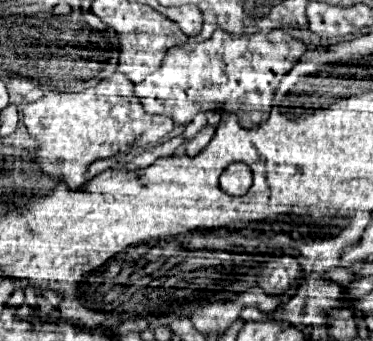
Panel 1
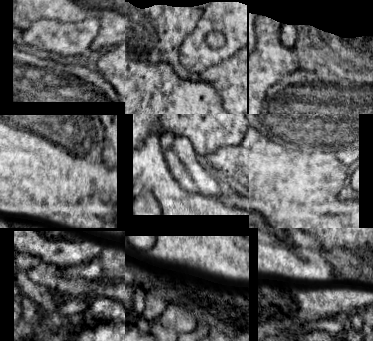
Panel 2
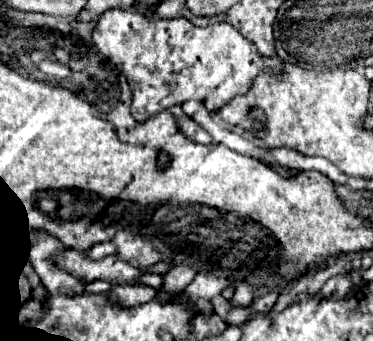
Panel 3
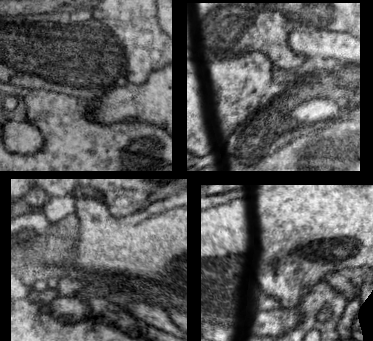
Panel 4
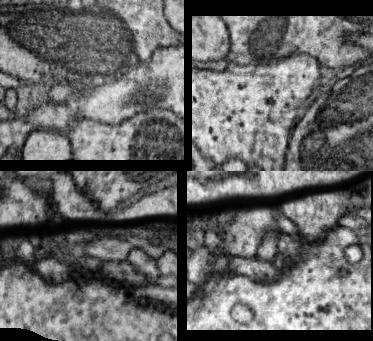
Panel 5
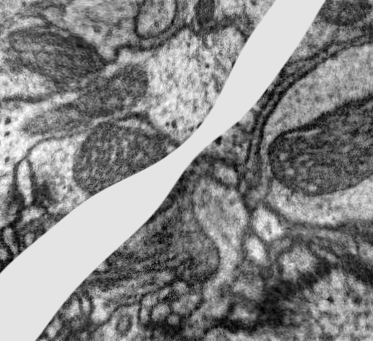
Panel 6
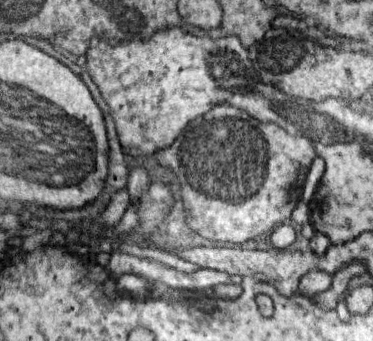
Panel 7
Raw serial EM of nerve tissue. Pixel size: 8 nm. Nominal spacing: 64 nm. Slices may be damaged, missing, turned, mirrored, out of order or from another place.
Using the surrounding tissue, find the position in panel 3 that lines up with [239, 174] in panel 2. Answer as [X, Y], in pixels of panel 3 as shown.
[252, 119]

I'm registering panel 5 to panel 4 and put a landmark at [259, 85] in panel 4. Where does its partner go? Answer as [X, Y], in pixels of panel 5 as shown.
[309, 81]

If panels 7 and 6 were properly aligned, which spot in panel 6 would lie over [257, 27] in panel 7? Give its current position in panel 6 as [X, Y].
[88, 33]

